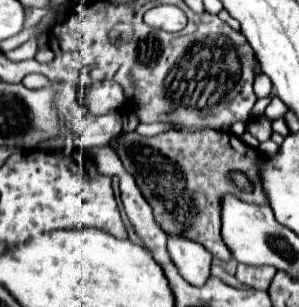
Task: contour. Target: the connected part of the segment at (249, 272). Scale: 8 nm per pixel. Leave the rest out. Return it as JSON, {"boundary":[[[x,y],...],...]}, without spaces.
{"boundary":[[[239,263],[235,277],[237,277],[243,285],[247,285],[247,287],[265,291],[265,289],[269,287],[269,283],[271,283],[271,279],[273,279],[275,273],[277,273],[275,267],[253,267],[253,265]]]}

